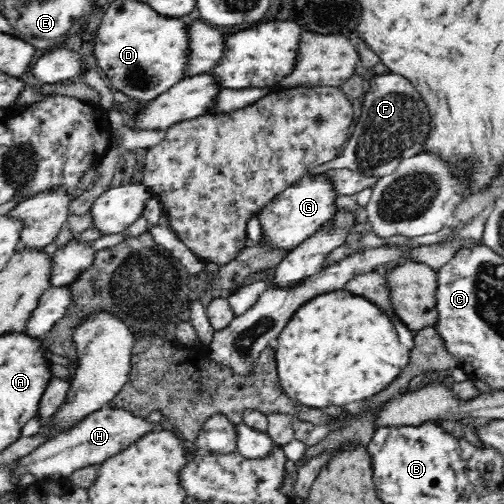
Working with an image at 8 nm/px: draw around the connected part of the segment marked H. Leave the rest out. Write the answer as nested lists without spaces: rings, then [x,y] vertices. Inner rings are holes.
[[[102,407],[100,410],[83,418],[68,432],[60,433],[53,439],[43,442],[36,450],[22,457],[15,468],[17,476],[22,474],[35,474],[37,480],[59,480],[68,477],[75,470],[87,466],[99,465],[107,458],[126,450],[128,445],[146,432],[160,431],[159,423],[150,423],[145,418],[136,417],[126,410],[116,407]]]

